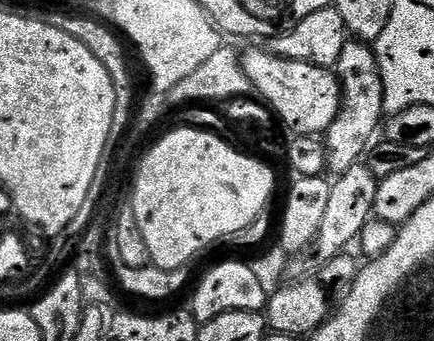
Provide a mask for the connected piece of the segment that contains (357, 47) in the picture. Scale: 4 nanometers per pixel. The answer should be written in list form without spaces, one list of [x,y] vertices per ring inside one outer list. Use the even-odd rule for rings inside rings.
[[[358,37],[348,38],[345,49],[341,49],[341,57],[334,70],[339,76],[339,86],[343,88],[343,105],[339,108],[333,125],[329,125],[329,129],[325,132],[325,142],[327,166],[338,176],[368,154],[369,144],[376,138],[375,130],[378,127],[380,130],[385,112],[381,69],[372,44],[365,43]]]

